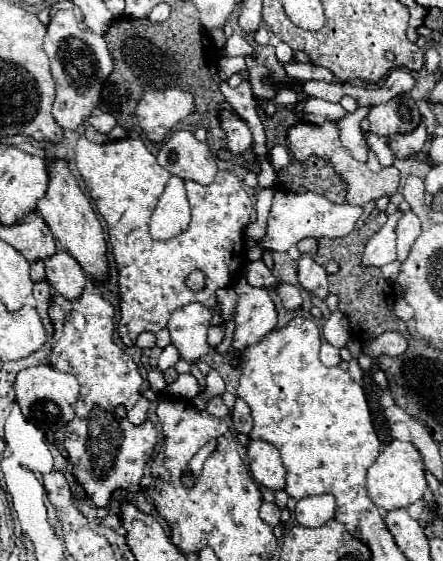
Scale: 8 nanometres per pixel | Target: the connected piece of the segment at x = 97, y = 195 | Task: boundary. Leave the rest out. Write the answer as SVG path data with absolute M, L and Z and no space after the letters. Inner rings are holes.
M81 135L75 149L75 161L87 191L109 229L109 245L119 269L119 335L123 343L135 345L137 335L143 331L157 333L167 325L175 309L191 301L209 307L213 311L213 325L219 325L221 317L215 303L215 289L229 287L247 259L243 233L249 225L253 205L241 179L228 170L219 170L215 181L207 187L187 181L187 197L191 205L189 229L169 241L155 241L149 235L149 219L163 193L163 183L169 179L169 171L157 163L145 143L139 137L125 137L99 145ZM195 269L205 273L205 287L201 291L191 291L185 285L187 275Z

